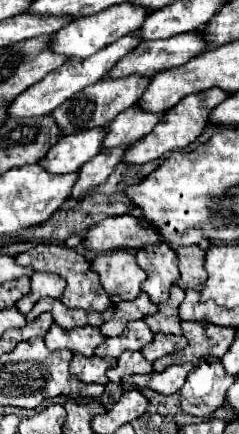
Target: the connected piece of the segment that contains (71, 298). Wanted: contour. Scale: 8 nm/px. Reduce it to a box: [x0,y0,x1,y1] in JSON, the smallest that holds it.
[16,243,112,311]

